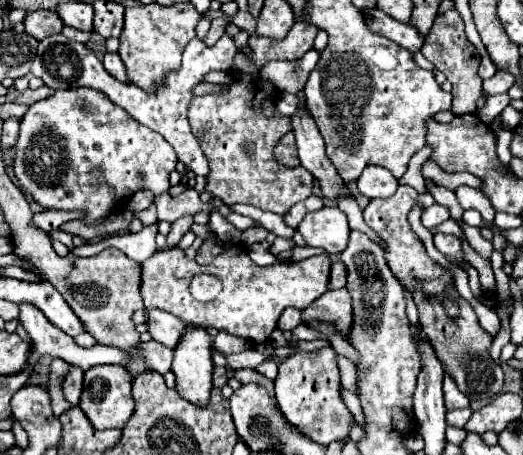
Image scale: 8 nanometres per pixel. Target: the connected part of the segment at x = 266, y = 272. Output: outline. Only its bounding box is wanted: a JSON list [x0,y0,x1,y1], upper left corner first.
[140,244,330,342]

